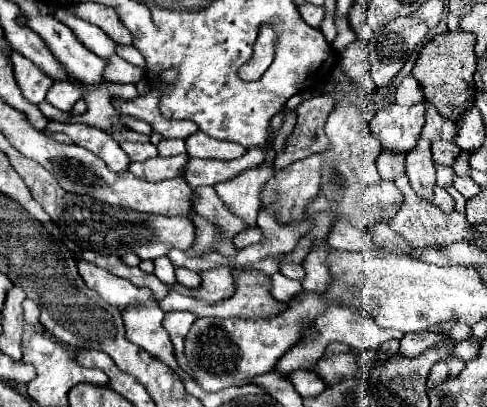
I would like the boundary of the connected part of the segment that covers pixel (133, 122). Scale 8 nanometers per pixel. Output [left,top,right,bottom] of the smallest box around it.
[121,115,153,135]

